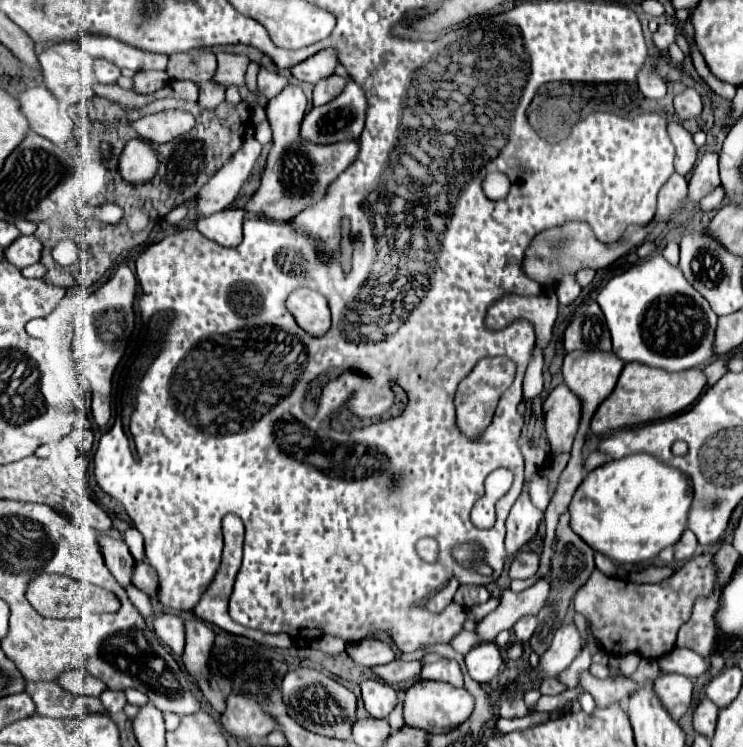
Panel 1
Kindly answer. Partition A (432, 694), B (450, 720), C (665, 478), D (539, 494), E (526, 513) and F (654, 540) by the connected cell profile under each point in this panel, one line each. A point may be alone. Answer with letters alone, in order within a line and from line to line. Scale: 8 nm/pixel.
A B
C F
D
E

